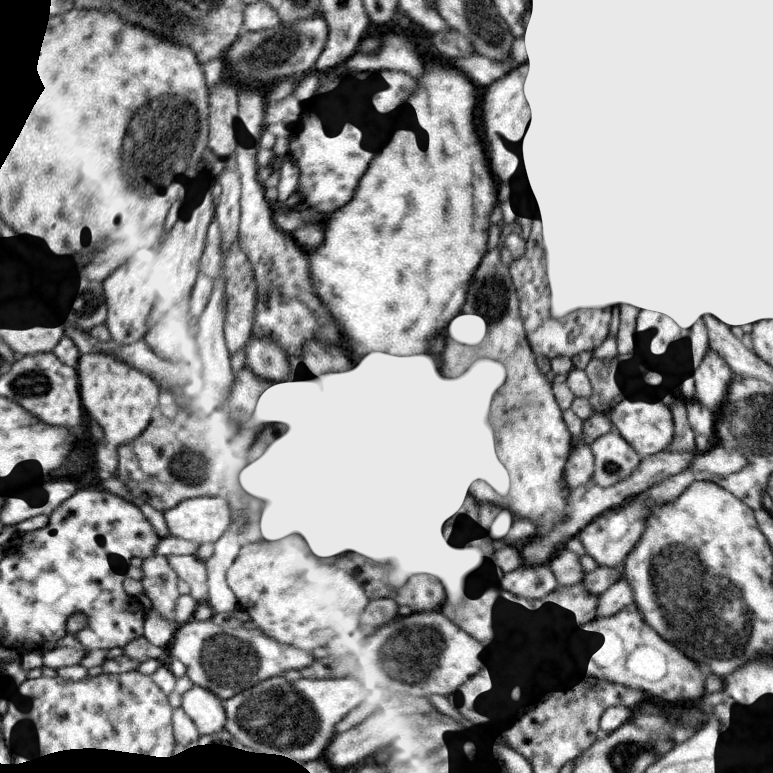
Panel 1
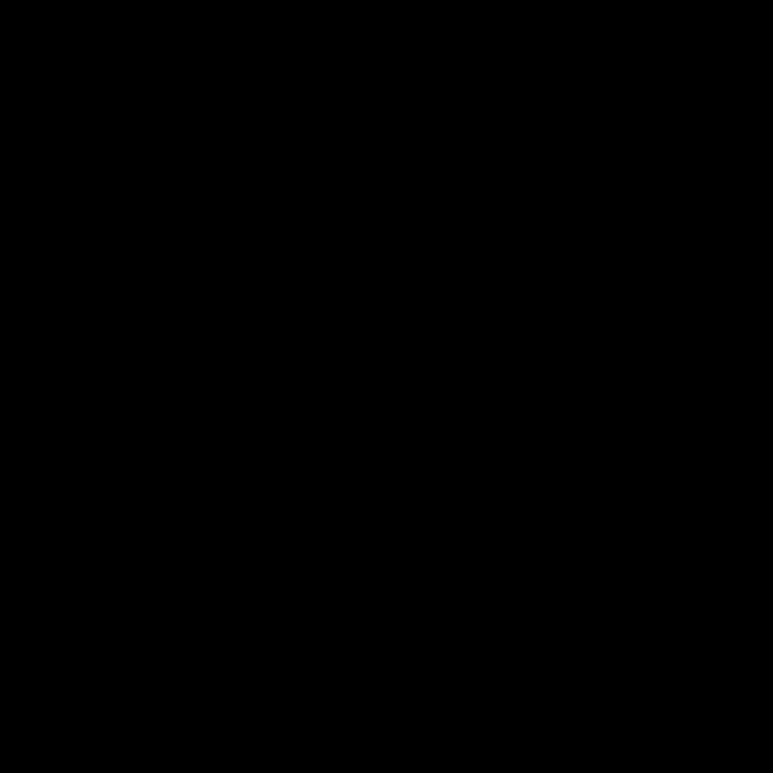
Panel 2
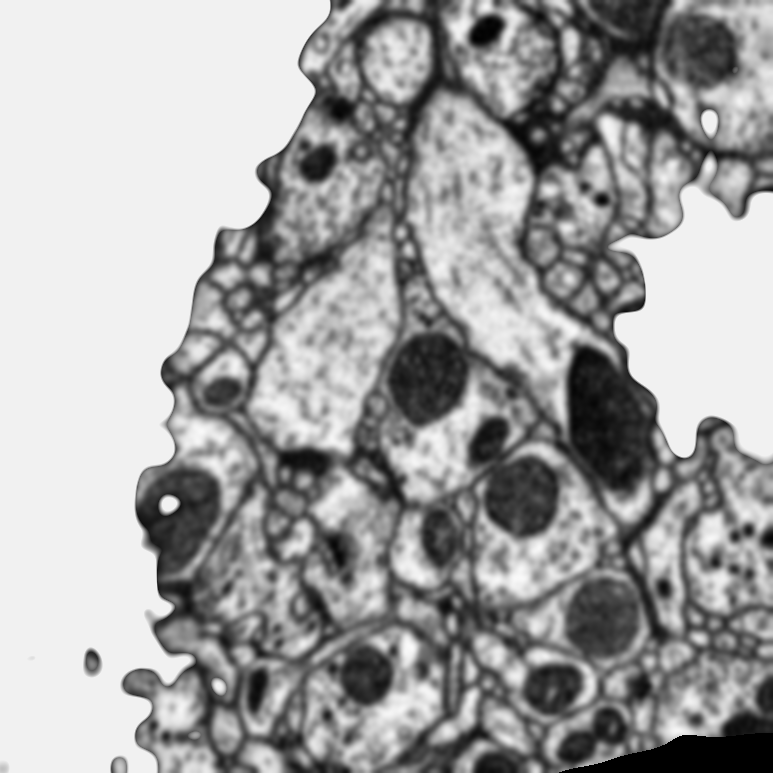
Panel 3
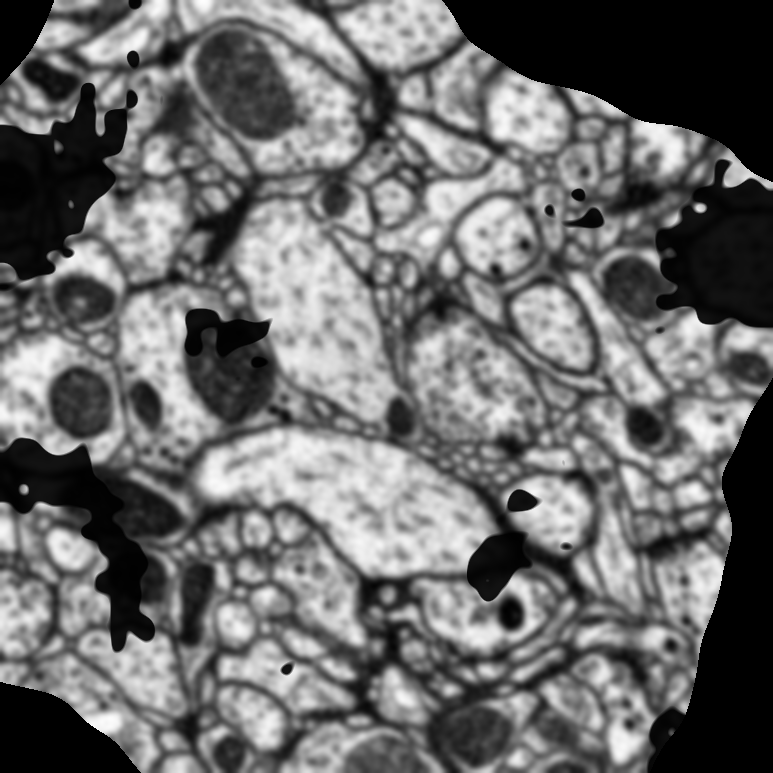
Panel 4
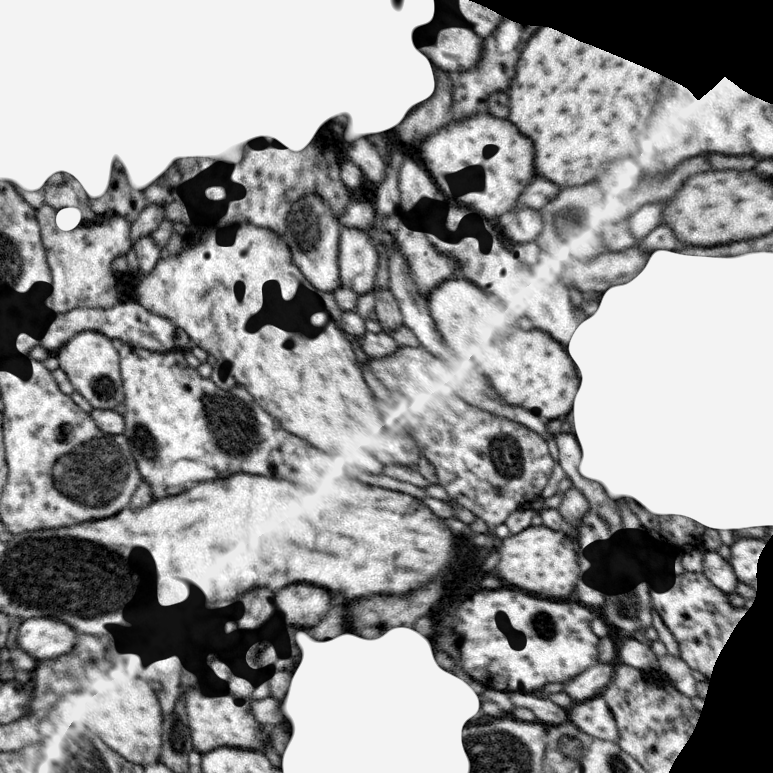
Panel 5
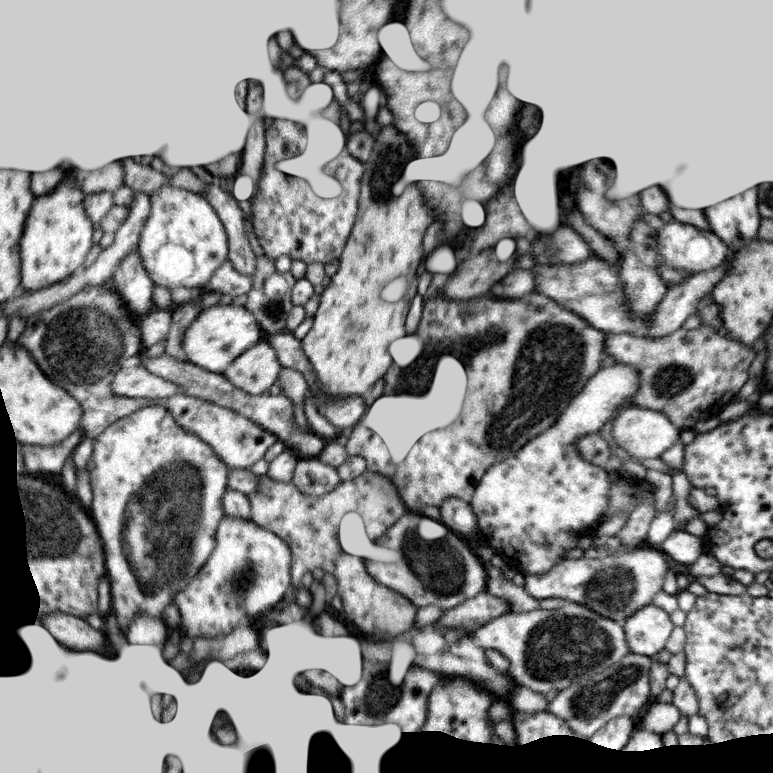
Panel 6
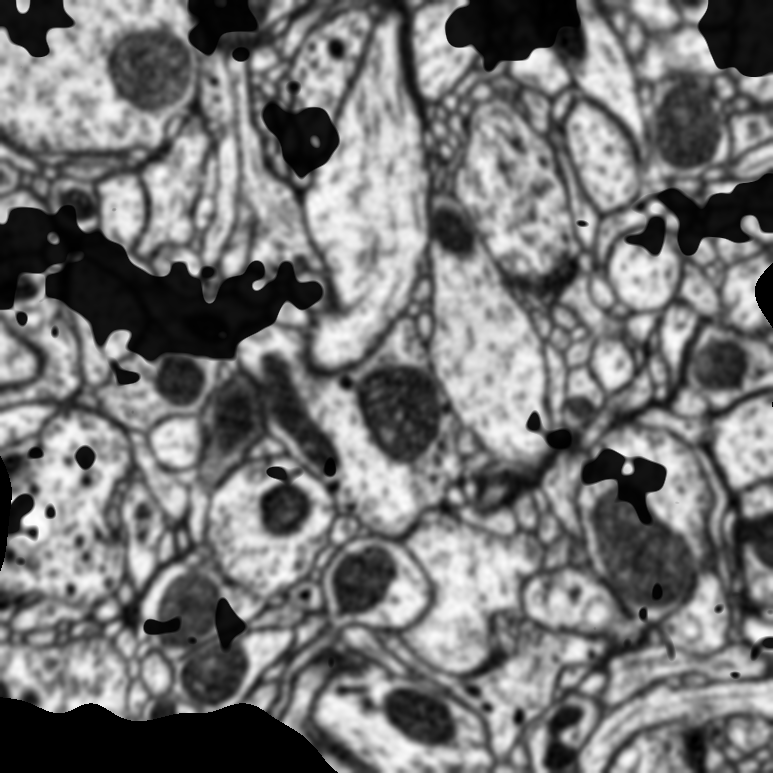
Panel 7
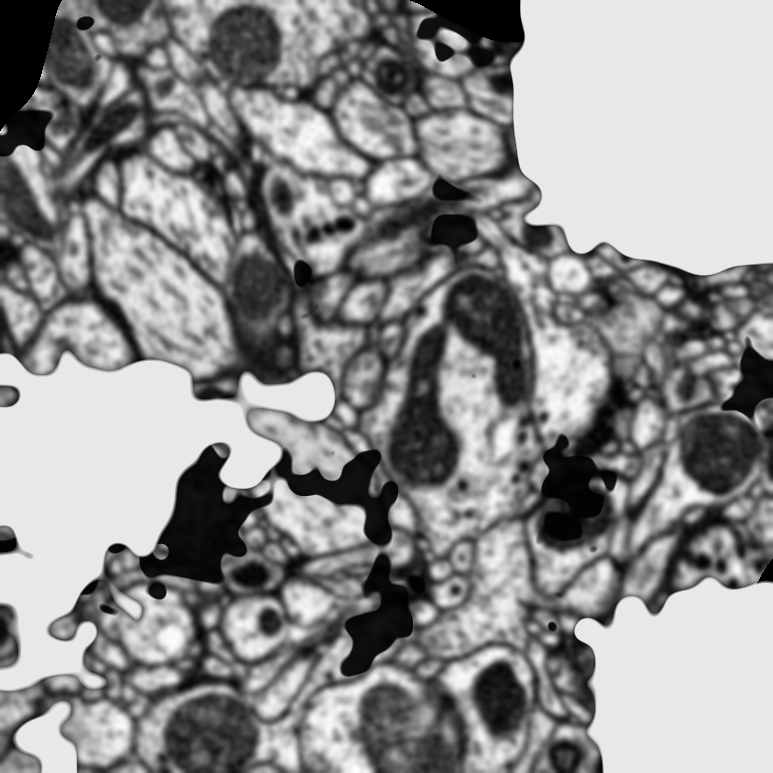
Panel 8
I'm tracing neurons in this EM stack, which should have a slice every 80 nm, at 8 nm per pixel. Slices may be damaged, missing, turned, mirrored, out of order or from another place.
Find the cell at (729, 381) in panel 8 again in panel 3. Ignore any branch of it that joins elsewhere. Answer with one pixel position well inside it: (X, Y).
(619, 685)

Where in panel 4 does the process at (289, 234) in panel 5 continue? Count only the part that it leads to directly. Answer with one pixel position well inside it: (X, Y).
(345, 206)

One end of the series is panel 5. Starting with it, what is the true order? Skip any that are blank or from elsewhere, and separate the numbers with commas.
5, 3, 4, 7, 1, 6, 8

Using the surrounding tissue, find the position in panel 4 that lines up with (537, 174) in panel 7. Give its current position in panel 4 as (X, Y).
(508, 370)

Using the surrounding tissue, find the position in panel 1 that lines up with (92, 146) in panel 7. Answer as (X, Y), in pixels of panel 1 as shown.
(97, 236)

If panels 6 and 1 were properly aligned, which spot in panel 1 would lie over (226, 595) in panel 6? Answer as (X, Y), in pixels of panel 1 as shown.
(652, 668)

